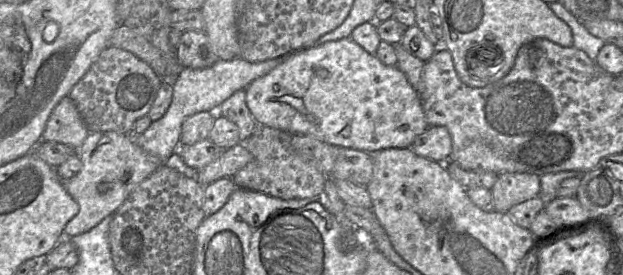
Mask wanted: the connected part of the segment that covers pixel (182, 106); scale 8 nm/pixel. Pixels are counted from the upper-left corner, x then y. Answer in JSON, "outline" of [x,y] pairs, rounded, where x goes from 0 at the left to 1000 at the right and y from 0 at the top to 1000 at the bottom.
{"outline":[[[387,207],[368,222],[350,218],[337,244],[313,251],[292,244],[276,302],[276,367],[266,411],[242,447],[231,484],[213,495],[217,516],[236,556],[265,585],[283,556],[289,527],[289,491],[295,436],[318,407],[350,411],[352,385],[382,327],[393,324],[404,295],[427,273],[440,251],[454,207],[430,215],[421,225],[400,225]]]}

